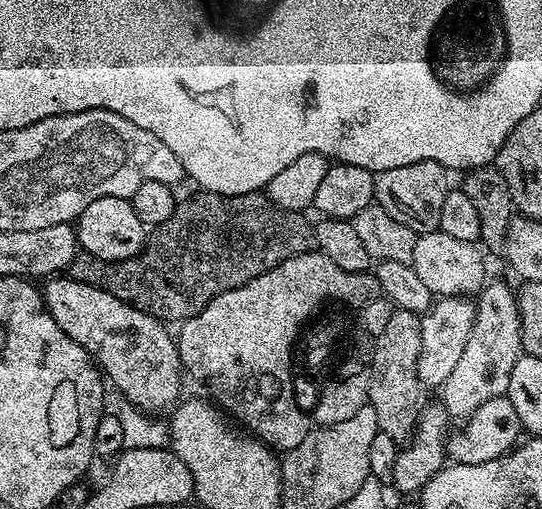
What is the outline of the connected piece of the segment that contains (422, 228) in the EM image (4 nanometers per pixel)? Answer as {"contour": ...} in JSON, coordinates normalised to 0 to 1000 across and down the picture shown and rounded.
{"contour":[[[782,314],[768,322],[745,322],[738,330],[716,330],[703,336],[690,354],[690,397],[716,417],[716,424],[738,432],[738,440],[753,440],[775,460],[806,452],[812,440],[812,415],[819,391],[834,371],[832,336],[808,318]]]}

